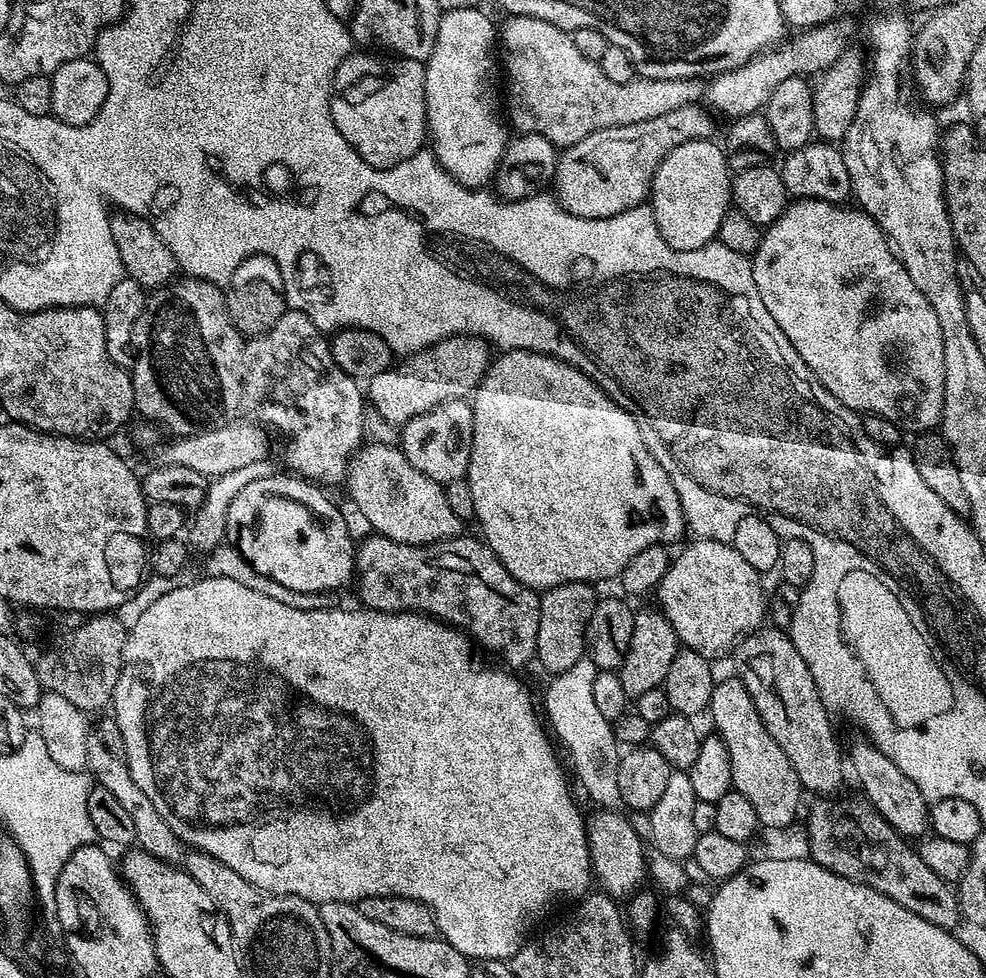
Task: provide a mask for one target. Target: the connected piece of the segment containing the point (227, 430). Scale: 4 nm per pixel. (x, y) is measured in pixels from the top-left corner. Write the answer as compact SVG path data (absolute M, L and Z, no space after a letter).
M251 422L223 424L193 436L173 439L171 441L173 444L165 446L162 460L163 463L174 466L190 466L190 470L198 470L198 474L215 478L230 474L230 470L239 470L241 466L250 466L253 462L269 459L267 435L269 436L269 433L259 424Z

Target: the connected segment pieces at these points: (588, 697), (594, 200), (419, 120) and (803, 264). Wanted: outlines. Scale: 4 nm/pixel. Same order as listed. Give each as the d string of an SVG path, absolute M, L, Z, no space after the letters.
M584 656L578 660L568 671L555 673L551 678L544 694L544 716L555 739L566 748L574 766L574 770L589 798L603 811L620 812L625 809L617 782L617 766L620 752L618 741L611 721L603 718L594 703L594 678L597 669L592 660Z
M700 104L678 106L670 114L658 114L658 118L646 118L646 122L630 122L630 126L610 126L594 134L586 134L582 142L574 142L569 148L559 153L556 162L555 199L567 212L578 218L610 218L622 214L649 199L652 191L652 179L658 166L678 146L695 140L707 140L712 132L713 113Z
M359 54L347 56L342 62L342 66L338 66L336 77L332 83L330 110L334 118L334 126L338 126L338 134L342 134L342 138L346 138L346 142L350 142L350 146L354 146L354 150L358 150L360 157L375 168L393 168L398 166L398 162L406 162L406 158L410 158L415 152L421 151L425 147L428 136L428 115L426 114L426 98L424 97L424 64L419 60L388 59L392 60L383 60L380 56L359 56Z
M793 199L785 208L784 213L774 223L763 229L760 244L757 246L754 255L751 257L752 269L754 270L754 286L758 286L758 294L762 294L762 303L766 310L770 310L770 318L778 322L778 330L790 338L790 346L798 350L802 362L818 378L818 382L838 402L842 402L857 414L871 414L890 418L905 433L919 434L933 431L944 419L944 359L942 358L942 326L938 326L938 314L926 302L922 290L914 286L910 274L906 274L906 266L902 266L900 259L896 257L888 237L859 206L848 208L844 204L831 204L821 200Z

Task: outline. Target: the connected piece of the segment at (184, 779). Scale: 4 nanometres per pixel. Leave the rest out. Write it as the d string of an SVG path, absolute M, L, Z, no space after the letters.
M205 575L205 576L204 576L204 577L203 577L203 578L201 578L201 579L200 579L200 580L199 580L199 581L197 581L197 583L196 583L196 584L194 584L194 585L192 585L192 586L182 586L182 588L181 588L181 589L180 589L180 590L175 590L175 591L171 591L171 592L170 592L170 594L165 594L165 595L163 595L163 597L162 597L162 598L159 598L159 599L158 599L158 602L154 602L154 604L153 604L153 605L152 605L152 606L150 606L150 608L149 608L149 609L148 609L148 610L146 610L146 614L144 614L144 615L142 615L142 618L141 618L141 619L139 619L139 621L138 621L138 623L137 623L137 624L136 624L136 625L134 625L134 628L133 628L133 629L132 629L132 631L129 631L129 634L128 634L128 637L127 637L127 638L126 638L126 642L125 642L125 643L124 643L124 664L123 664L123 666L121 666L121 667L120 667L120 677L119 677L119 678L118 678L118 682L117 682L117 683L116 683L116 685L115 685L115 686L114 686L114 694L113 694L113 695L112 695L112 703L111 703L111 705L110 705L110 712L113 712L113 714L114 714L114 715L116 715L116 724L114 724L114 728L115 728L115 731L117 731L117 732L119 732L119 733L120 733L120 737L121 737L121 738L122 738L122 742L123 742L123 743L124 743L124 751L123 751L123 753L122 753L122 755L123 755L123 758L124 758L124 760L125 760L125 762L127 762L127 763L128 763L128 769L129 769L129 770L130 770L130 778L134 778L134 779L135 779L135 780L136 780L136 784L137 784L137 785L138 785L138 786L139 786L139 788L140 788L140 789L142 789L142 791L144 791L144 792L145 792L145 793L146 793L146 798L150 798L150 802L154 802L154 806L155 806L155 808L157 808L157 809L158 809L158 811L160 811L160 813L161 813L161 814L162 814L162 818L163 818L163 819L164 819L164 821L165 821L165 822L166 822L166 826L170 826L170 830L174 830L174 834L175 834L175 835L176 835L176 836L177 836L177 838L178 838L178 839L180 839L180 843L181 843L181 844L183 844L183 845L185 845L185 846L187 846L187 847L188 847L188 848L189 848L189 849L192 849L192 850L194 850L194 849L195 849L195 851L198 851L198 852L205 852L205 853L206 853L206 854L210 854L210 855L212 855L212 856L213 856L213 857L214 857L214 858L218 858L218 862L225 862L225 864L226 864L226 866L230 866L230 870L234 870L234 871L235 871L235 872L237 872L237 873L238 873L238 874L242 874L242 875L243 875L243 876L245 876L245 878L246 878L246 882L250 882L250 883L251 883L251 884L254 884L254 885L256 885L256 887L257 887L257 888L259 888L259 889L260 889L260 891L262 891L262 892L272 892L272 893L273 893L273 894L275 894L275 895L276 895L276 896L291 896L291 895L293 895L293 894L294 894L294 895L296 895L296 896L297 896L297 897L298 897L298 898L306 898L306 899L307 899L307 900L310 900L310 901L313 901L313 902L323 902L323 901L325 901L325 900L347 900L347 901L349 901L349 902L355 902L355 901L357 901L357 900L361 900L361 899L362 899L362 898L366 898L366 897L367 897L367 896L368 896L368 895L369 895L369 894L399 894L399 895L400 895L400 896L401 896L401 897L402 897L402 898L414 898L414 899L415 899L415 900L417 900L417 901L418 901L418 902L422 902L422 903L423 903L423 904L425 904L425 906L426 906L426 907L428 907L428 909L429 909L429 910L431 910L431 911L432 911L432 913L433 913L433 914L434 914L434 918L435 918L435 919L436 919L436 931L437 931L437 933L439 933L439 935L440 935L440 936L441 936L441 937L443 937L443 939L445 939L445 940L447 940L447 941L448 941L448 944L449 944L449 945L450 945L450 946L454 946L454 947L455 947L455 948L457 948L457 949L458 949L458 951L459 951L459 952L460 952L460 953L462 953L462 955L464 955L464 956L466 956L466 957L469 957L469 958L511 958L511 957L512 957L512 956L513 956L513 954L515 954L515 953L516 953L516 951L517 951L517 950L519 950L519 948L520 948L520 947L522 947L522 946L523 946L523 945L524 945L524 944L525 944L525 943L526 943L526 941L527 941L527 940L528 940L528 939L529 939L529 936L530 936L530 933L528 933L528 931L530 931L530 930L531 930L531 928L532 928L532 927L534 927L534 926L535 926L535 924L536 924L536 923L538 923L538 922L539 922L539 920L540 920L540 915L542 915L542 914L543 914L543 912L544 912L544 911L546 911L546 910L547 910L547 908L548 908L548 907L550 907L550 906L551 906L551 904L556 904L556 903L558 903L558 902L559 902L559 900L572 900L572 901L571 901L571 902L576 902L576 901L579 901L579 900L580 900L580 899L581 899L581 897L583 897L583 896L584 896L584 895L585 895L585 893L587 893L587 892L588 892L588 891L589 891L589 889L591 889L591 888L588 888L588 887L590 887L590 886L591 886L591 887L593 887L593 884L594 884L594 877L593 877L593 874L592 874L592 859L591 859L591 858L590 858L590 850L589 850L589 849L588 849L588 847L586 847L586 820L585 820L585 817L584 817L584 816L583 816L583 815L582 815L582 816L581 816L581 817L580 817L580 816L579 816L579 814L578 814L578 813L576 813L576 804L575 804L575 802L574 802L574 801L572 801L572 800L571 800L571 798L570 798L570 796L571 796L571 794L572 794L572 792L571 792L571 790L570 790L570 789L568 789L568 784L567 784L567 782L568 782L568 780L567 780L567 778L566 778L566 777L564 777L564 776L562 776L562 777L560 777L560 760L559 760L559 758L558 758L558 757L556 757L556 756L555 756L555 754L556 754L556 752L555 752L555 750L554 750L554 749L552 749L552 744L553 744L553 741L552 741L552 740L551 740L551 739L549 739L549 740L550 740L550 741L548 741L548 740L547 740L547 738L550 738L550 736L549 736L549 733L548 733L548 732L547 732L547 731L546 731L546 728L545 728L545 725L544 725L544 724L543 724L543 723L541 723L541 725L540 725L540 724L539 724L539 722L542 722L542 716L541 716L541 713L540 713L540 712L539 712L539 711L538 711L538 708L537 708L537 712L538 712L538 713L536 713L536 708L535 708L535 706L534 706L534 705L532 705L532 704L530 704L530 705L528 705L528 701L530 701L530 700L531 700L531 698L532 698L532 696L531 696L531 694L530 694L530 693L528 693L528 688L527 688L527 686L526 686L526 685L524 685L524 684L523 684L523 682L522 682L522 681L520 681L520 680L519 680L519 678L518 678L518 677L516 677L516 676L519 676L519 675L516 675L516 674L513 674L513 673L512 673L512 672L511 672L511 671L508 671L508 670L506 670L506 671L505 671L505 669L504 669L504 668L503 668L503 667L500 667L500 666L495 666L495 667L496 667L496 668L483 668L483 666L482 666L482 665L480 665L480 664L478 664L478 665L476 665L476 664L472 664L472 648L473 648L473 649L474 649L474 644L473 644L473 641L472 641L472 640L471 640L471 639L469 639L469 637L468 637L468 636L467 636L467 635L465 635L465 633L464 633L464 632L463 632L463 631L461 631L461 629L459 629L459 628L454 628L454 627L452 627L452 625L451 625L451 624L446 624L446 623L444 623L444 621L443 621L443 620L433 620L433 619L432 619L432 617L431 617L431 616L425 616L425 615L423 615L423 614L421 614L421 613L419 613L419 612L376 612L376 611L375 611L375 610L373 610L373 609L372 609L372 608L365 608L365 607L363 607L363 606L355 606L355 607L356 607L356 608L350 608L350 607L351 607L351 606L343 606L343 607L339 607L339 608L324 608L324 609L310 609L310 610L298 610L298 609L295 609L295 608L293 608L293 607L291 607L291 606L286 606L286 604L285 604L285 603L283 603L283 602L278 602L278 601L277 601L277 599L273 599L273 598L268 598L268 597L267 597L267 596L266 596L266 594L262 594L262 593L259 593L259 592L257 592L257 591L256 591L256 590L250 590L250 586L242 586L242 584L241 584L241 583L237 583L237 582L234 582L234 581L233 581L233 579L231 579L231 578L218 578L218 577L212 577L212 576L210 576L210 575Z

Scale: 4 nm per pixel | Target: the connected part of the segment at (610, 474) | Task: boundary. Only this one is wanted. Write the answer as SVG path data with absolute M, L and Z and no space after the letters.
M504 350L499 353L500 357L493 359L489 363L488 370L484 374L484 379L480 381L480 385L476 387L474 395L471 397L472 417L474 418L474 434L472 435L472 449L470 450L470 462L468 463L468 475L466 477L470 486L470 494L474 497L474 510L476 511L475 523L480 524L479 535L490 550L494 550L494 554L502 562L502 566L506 566L506 570L510 570L510 574L514 578L518 578L518 582L522 582L527 588L543 590L553 588L559 584L566 582L597 582L596 580L608 580L619 577L623 568L638 555L640 551L646 550L650 546L671 545L671 540L676 540L680 535L685 535L686 525L684 523L684 515L682 514L682 502L678 502L678 490L674 490L674 482L670 482L670 474L666 474L666 470L662 470L662 466L654 458L654 454L650 454L650 450L646 446L646 442L642 442L642 430L638 430L638 422L632 415L625 410L621 404L616 403L607 391L604 392L583 372L580 368L575 368L572 364L567 364L564 360L559 360L556 356L548 356L547 351L527 352L526 350L514 350L513 352Z

